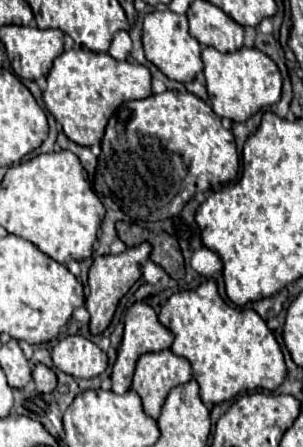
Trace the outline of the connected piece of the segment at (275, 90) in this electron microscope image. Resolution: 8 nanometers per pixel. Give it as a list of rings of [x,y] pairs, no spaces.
[[[205,47],[201,51],[201,59],[203,59],[203,73],[205,73],[205,79],[207,79],[207,93],[209,93],[209,101],[211,101],[211,107],[213,111],[219,115],[219,117],[227,117],[231,121],[247,121],[249,117],[253,117],[259,109],[263,107],[269,107],[273,103],[279,101],[281,97],[281,73],[279,73],[279,67],[275,65],[275,61],[265,55],[263,51],[255,49],[255,47],[241,47],[233,53],[221,53],[213,47]]]

